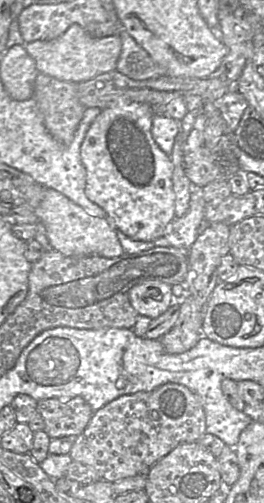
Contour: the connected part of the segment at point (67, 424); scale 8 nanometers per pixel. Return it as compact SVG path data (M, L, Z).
M80 396L39 400L37 411L44 419L44 430L52 439L77 437L85 430L94 413Z

